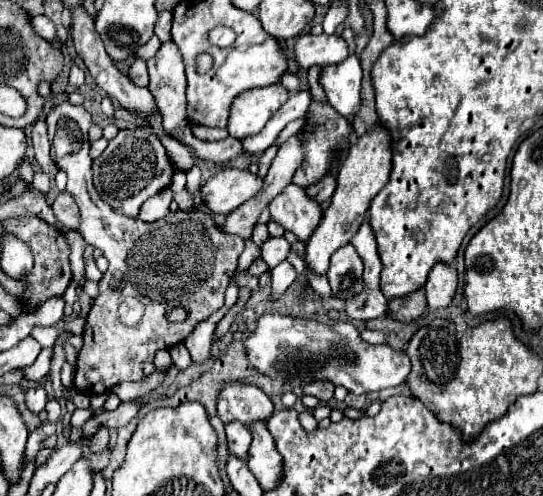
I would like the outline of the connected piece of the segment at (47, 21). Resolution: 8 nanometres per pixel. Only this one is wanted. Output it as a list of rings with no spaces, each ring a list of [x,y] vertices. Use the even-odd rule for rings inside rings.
[[[33,16],[33,20],[31,20],[31,26],[33,26],[33,30],[41,36],[41,38],[45,38],[47,42],[57,42],[59,40],[59,36],[57,36],[57,30],[55,30],[55,24],[53,24],[53,20],[49,18],[49,16]]]

